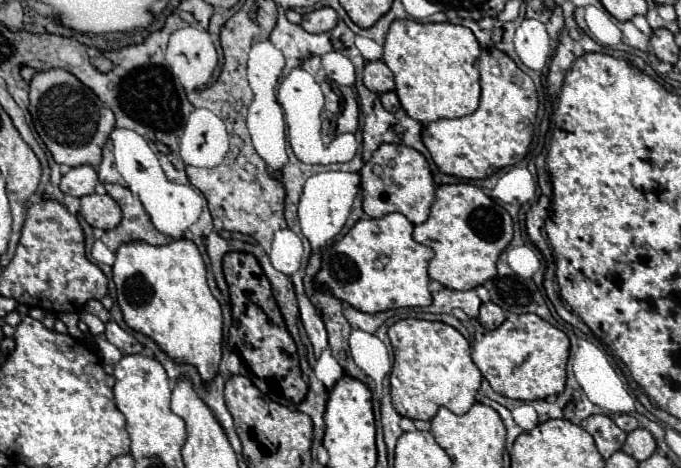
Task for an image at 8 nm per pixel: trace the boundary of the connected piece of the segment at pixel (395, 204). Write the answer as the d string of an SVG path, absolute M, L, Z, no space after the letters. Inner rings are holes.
M385 144L375 150L369 162L359 172L363 188L363 210L371 218L383 218L391 212L401 212L413 224L421 224L429 218L429 208L435 200L435 186L425 156L409 146ZM387 162L393 162L389 168Z

